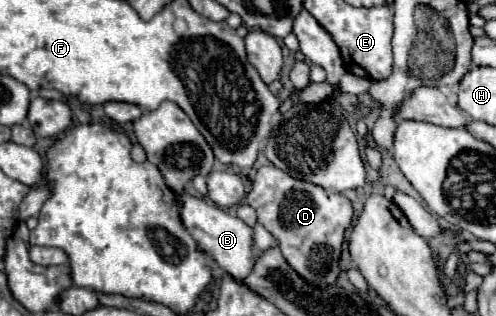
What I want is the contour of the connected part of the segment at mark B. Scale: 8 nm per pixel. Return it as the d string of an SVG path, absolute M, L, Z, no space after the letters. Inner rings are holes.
M180 195L180 217L182 217L182 225L198 241L198 247L202 251L208 251L212 259L226 273L230 273L234 279L240 279L240 281L252 273L254 263L256 263L256 253L252 249L254 247L254 229L250 225L246 225L234 213L228 213L192 195Z

